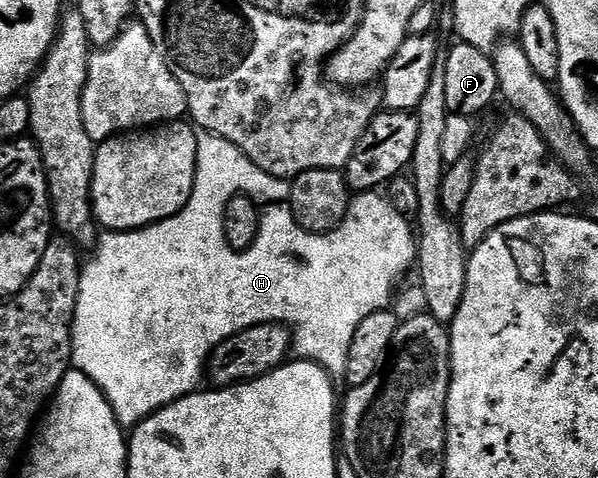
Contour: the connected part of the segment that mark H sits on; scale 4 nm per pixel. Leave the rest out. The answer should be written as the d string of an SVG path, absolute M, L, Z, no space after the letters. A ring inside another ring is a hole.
M197 128L196 134L197 173L193 183L193 193L185 203L185 209L182 212L175 213L171 218L159 221L158 224L150 224L148 228L139 228L131 232L106 231L105 237L102 235L96 241L95 247L92 249L92 251L94 250L93 257L90 260L88 257L84 261L81 270L79 298L77 299L75 318L73 319L72 367L78 372L87 374L87 378L91 378L91 382L95 382L95 386L99 386L99 390L107 398L110 406L113 407L113 413L117 415L117 421L121 423L122 429L125 430L136 428L141 421L146 420L159 409L165 408L172 400L178 400L189 395L190 392L198 391L200 384L197 383L200 382L201 376L203 380L203 373L206 371L209 356L213 353L213 350L218 348L227 338L231 338L256 324L289 325L290 329L295 330L296 355L300 359L311 360L324 368L334 381L344 381L347 374L347 354L351 350L351 338L355 338L355 330L359 330L359 322L363 322L363 318L367 318L367 314L380 312L390 307L395 289L398 287L397 279L412 264L414 267L419 256L419 240L415 235L415 228L410 217L399 214L399 210L395 210L395 206L391 206L389 199L376 191L354 195L350 199L349 213L345 215L345 221L334 232L328 234L308 232L300 228L299 225L289 222L286 223L287 226L282 232L275 233L273 237L268 236L268 231L262 230L251 247L246 248L243 252L237 252L225 240L223 218L225 217L227 202L231 202L231 198L240 195L254 198L262 198L261 196L281 196L281 198L285 198L289 195L290 181L275 178L271 174L267 174L267 170L259 170L259 166L255 166L255 162L251 162L251 158L247 158L238 148L231 146L231 142L227 142L202 128Z

